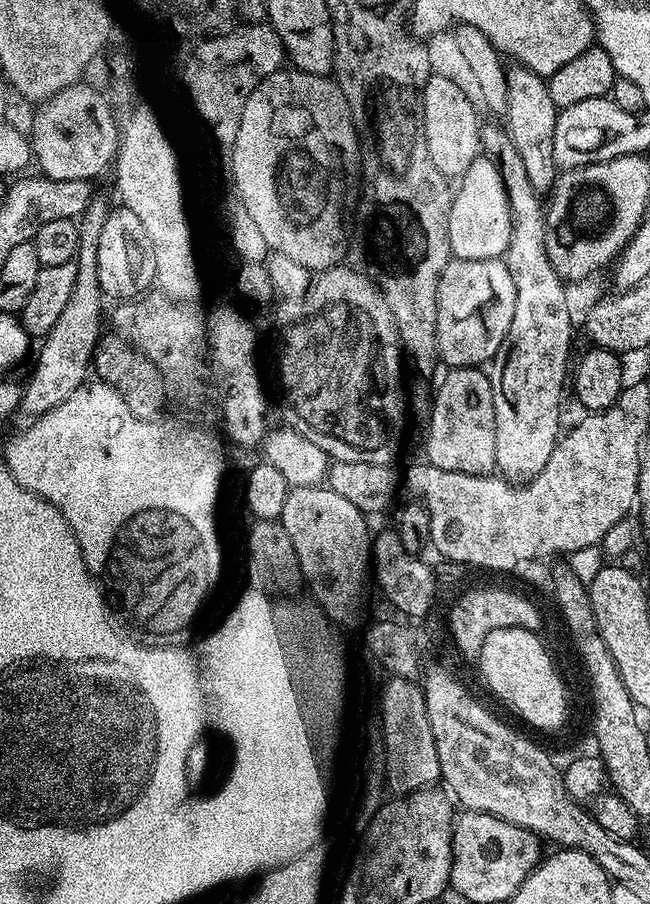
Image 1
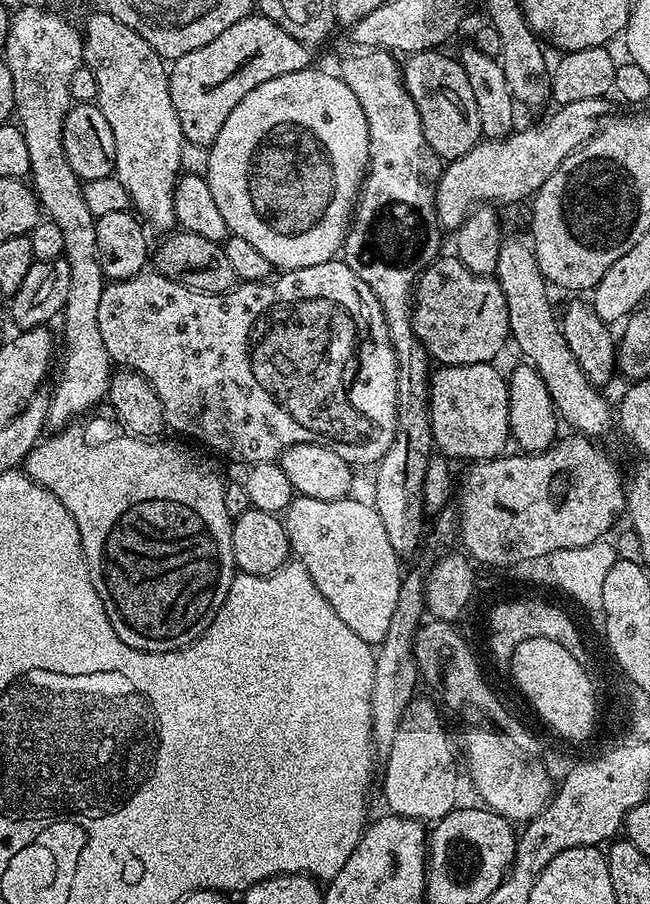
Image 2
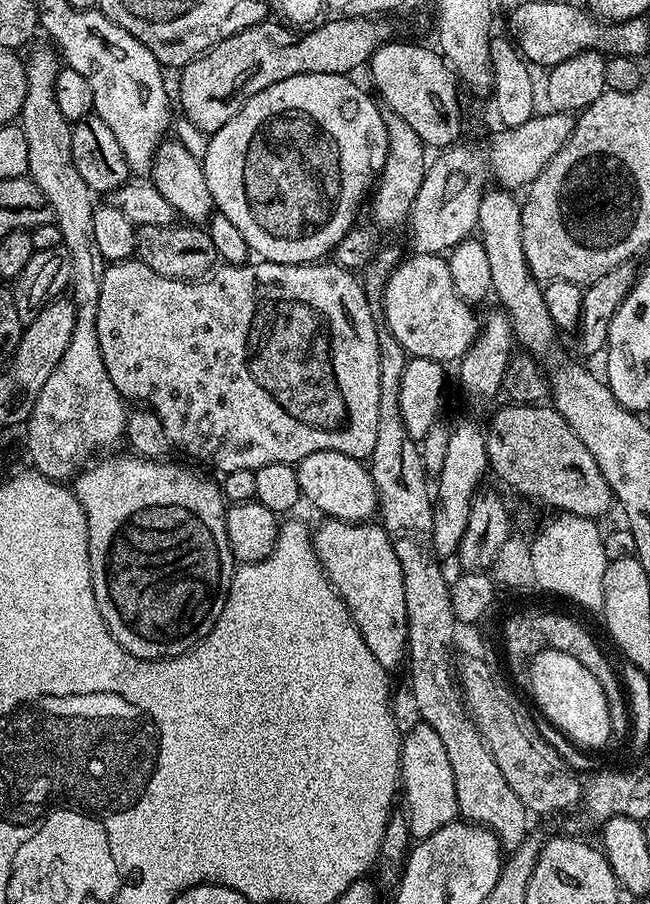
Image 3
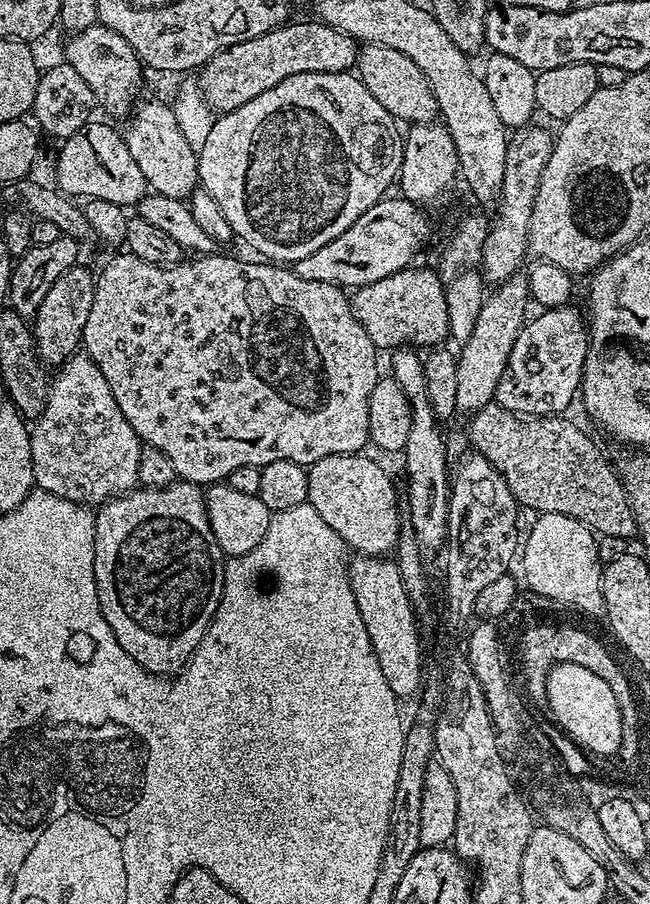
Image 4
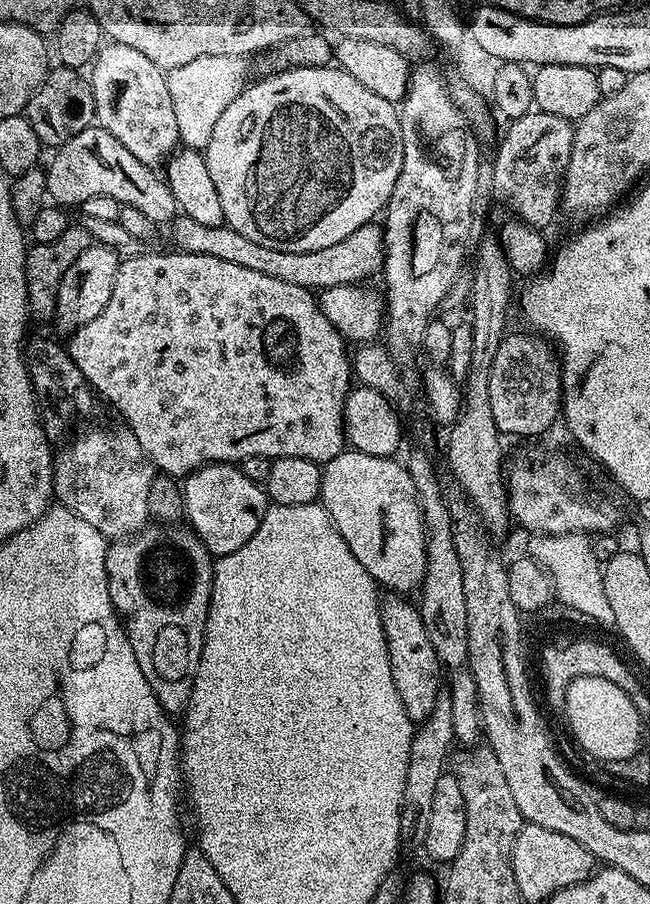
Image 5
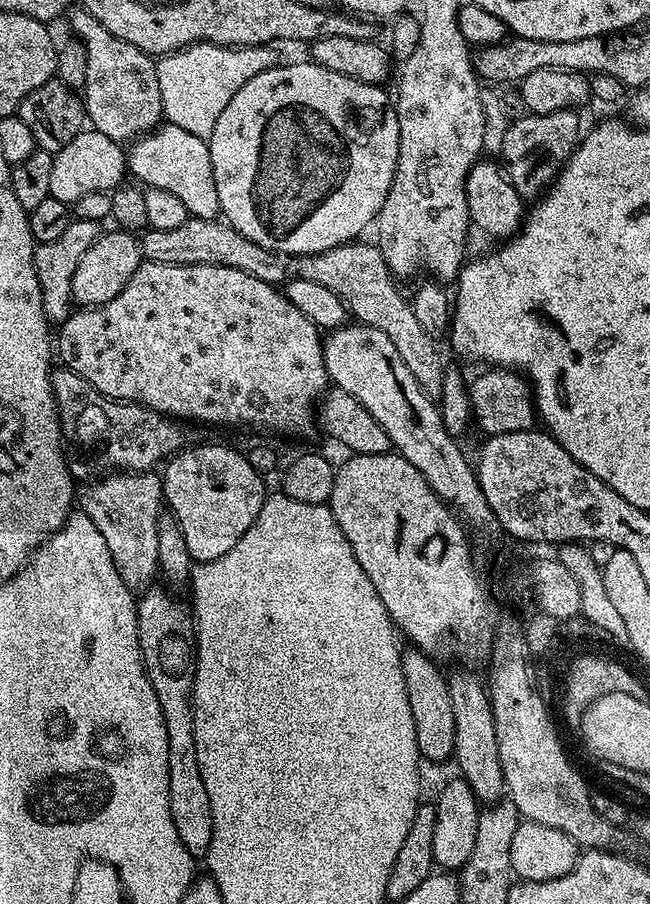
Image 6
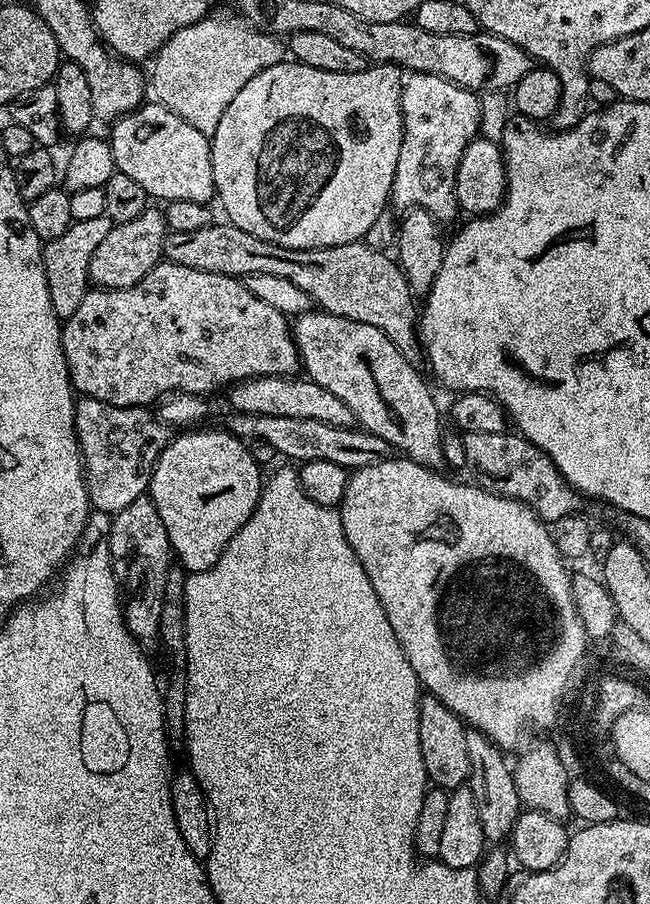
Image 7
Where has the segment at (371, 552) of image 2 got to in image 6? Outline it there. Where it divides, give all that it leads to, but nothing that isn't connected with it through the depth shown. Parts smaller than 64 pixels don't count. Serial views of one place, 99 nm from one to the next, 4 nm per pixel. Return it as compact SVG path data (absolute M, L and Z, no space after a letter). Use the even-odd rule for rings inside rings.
M409 647L402 655L402 672L406 678L406 698L410 698L410 714L414 714L414 734L418 750L425 761L448 760L454 756L454 710L450 702L448 677L435 659L421 652L419 648Z

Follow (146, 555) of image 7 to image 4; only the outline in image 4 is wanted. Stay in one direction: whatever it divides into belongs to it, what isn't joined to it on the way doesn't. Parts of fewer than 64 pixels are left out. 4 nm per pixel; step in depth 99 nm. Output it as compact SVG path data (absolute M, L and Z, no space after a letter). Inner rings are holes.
M71 356L55 369L50 380L46 406L31 425L30 431L30 454L35 487L39 491L58 494L58 498L66 498L75 504L99 506L137 487L142 441L138 434L134 434L134 426L126 422L126 414L118 410L118 402L114 402L114 393L110 391L102 370L98 370L89 356Z

